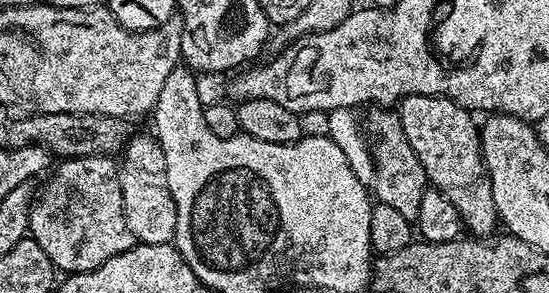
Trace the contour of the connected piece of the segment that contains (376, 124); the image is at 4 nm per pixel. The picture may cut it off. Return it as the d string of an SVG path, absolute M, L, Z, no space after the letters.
M374 106L367 112L370 113L366 116L366 124L364 120L364 132L374 154L373 195L377 203L393 206L399 214L404 214L404 218L412 222L417 221L420 201L424 199L428 187L424 166L420 166L420 158L416 158L416 150L408 146L408 138L404 134L404 126L397 111L386 106Z

